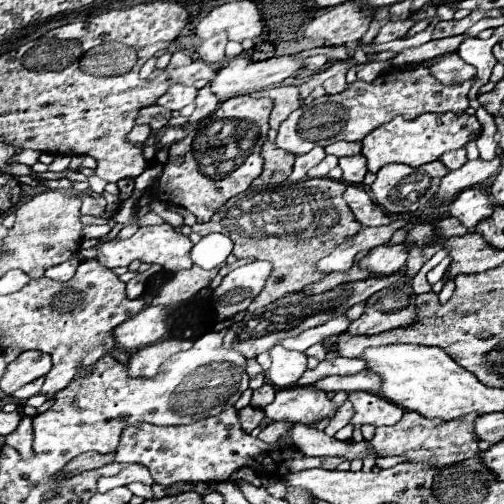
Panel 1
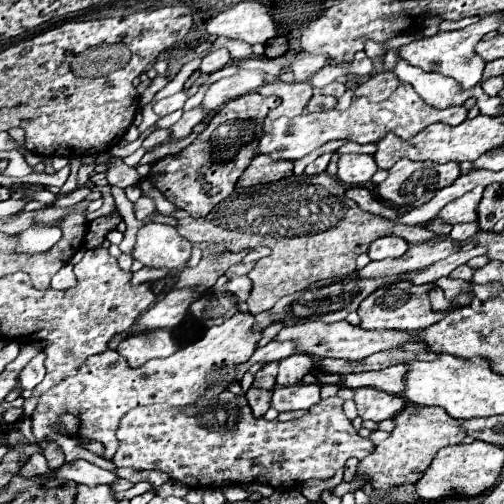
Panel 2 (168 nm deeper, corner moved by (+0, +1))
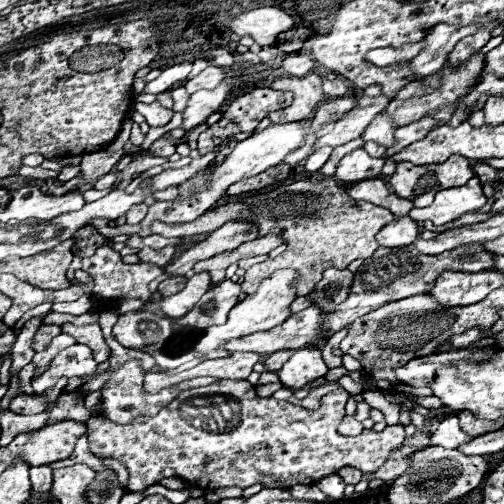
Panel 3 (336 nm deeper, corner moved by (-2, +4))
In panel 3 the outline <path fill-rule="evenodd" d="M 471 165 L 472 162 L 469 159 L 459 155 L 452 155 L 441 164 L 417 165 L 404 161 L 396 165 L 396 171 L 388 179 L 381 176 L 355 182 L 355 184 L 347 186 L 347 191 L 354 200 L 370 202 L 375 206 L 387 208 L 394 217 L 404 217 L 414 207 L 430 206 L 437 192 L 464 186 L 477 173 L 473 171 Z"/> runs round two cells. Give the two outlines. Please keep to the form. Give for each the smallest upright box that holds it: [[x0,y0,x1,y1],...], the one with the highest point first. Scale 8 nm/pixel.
[[388,155,476,207],[347,177,414,217]]

